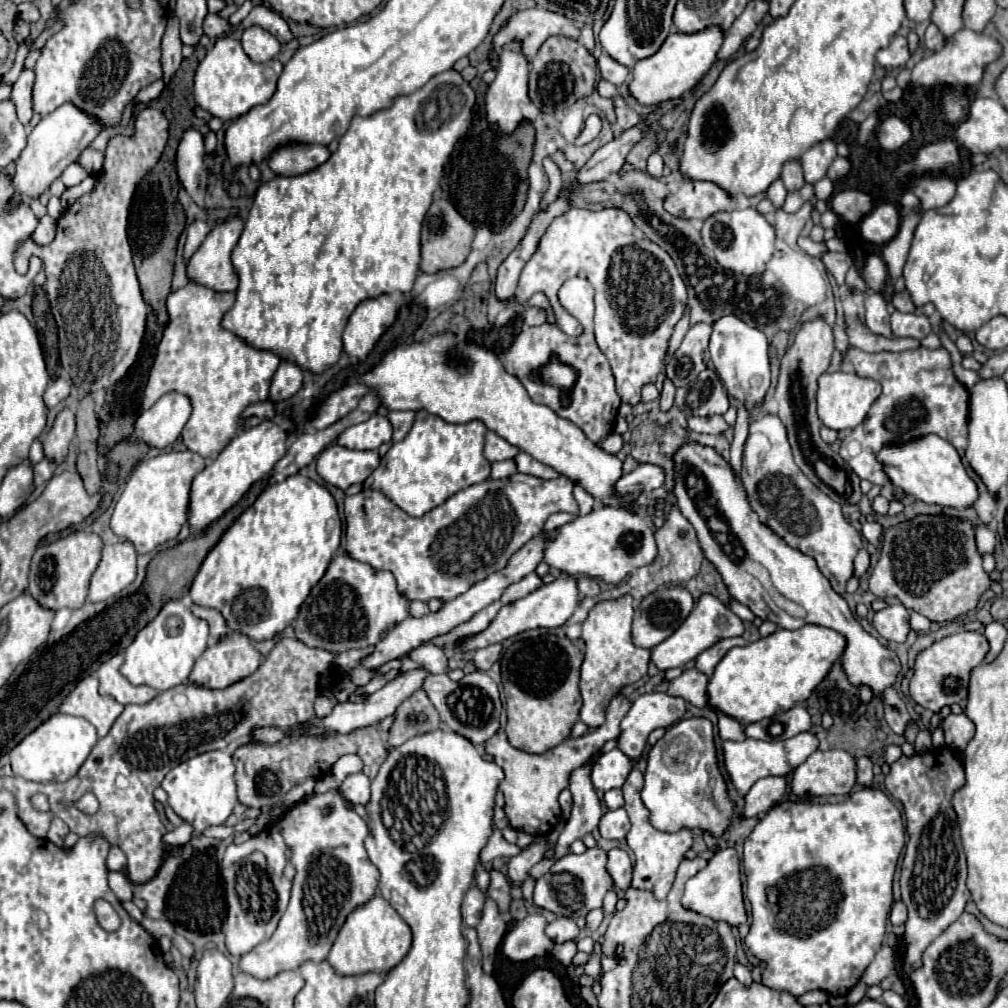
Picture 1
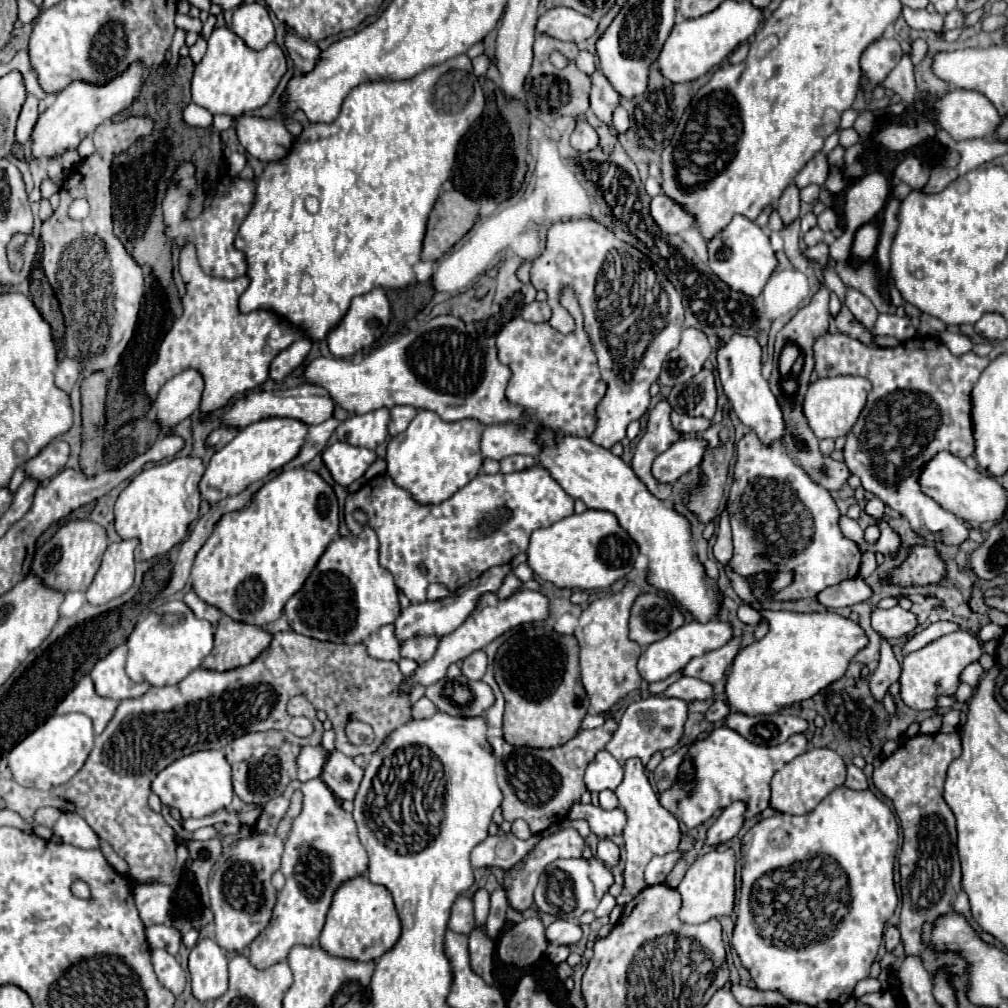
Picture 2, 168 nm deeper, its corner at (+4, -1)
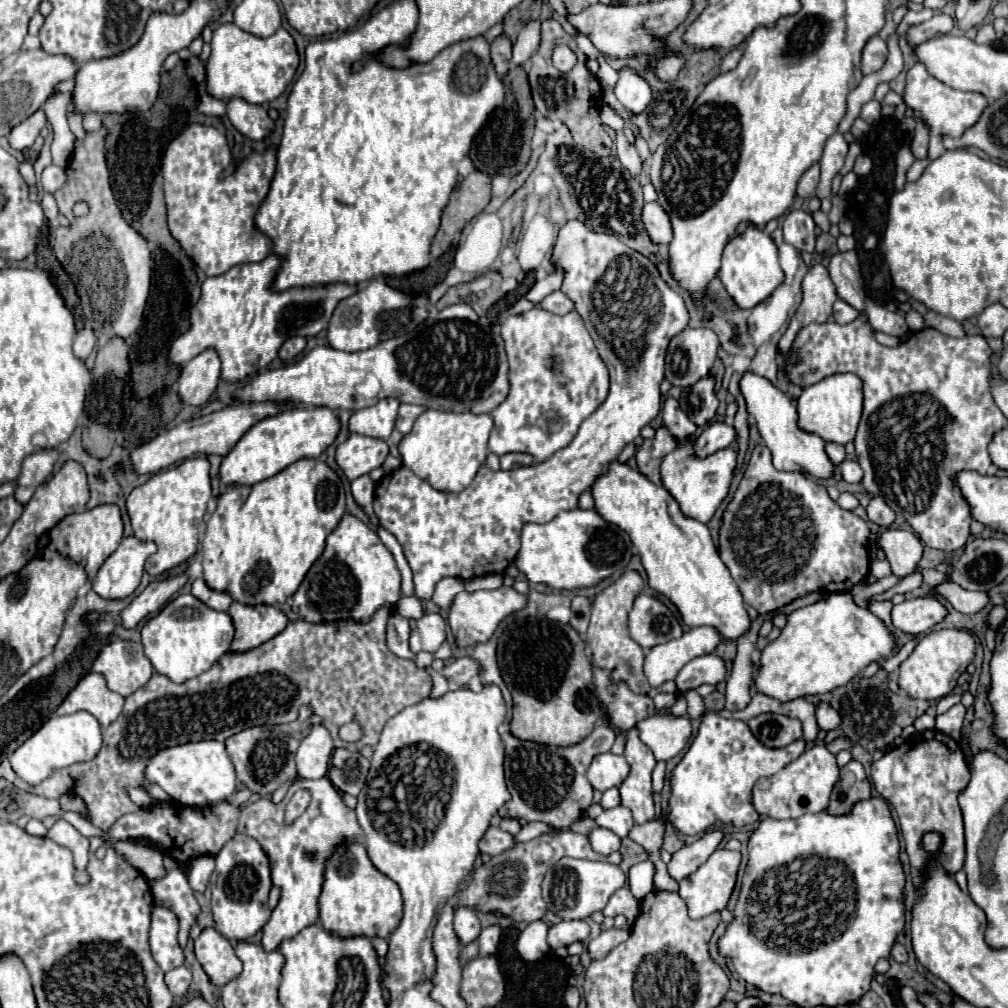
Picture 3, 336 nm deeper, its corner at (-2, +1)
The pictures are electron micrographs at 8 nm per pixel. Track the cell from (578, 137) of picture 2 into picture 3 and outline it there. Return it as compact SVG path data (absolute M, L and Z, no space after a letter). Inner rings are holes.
M556 19L542 21L542 41L538 51L530 59L530 71L528 71L532 97L536 109L548 117L548 119L560 119L572 133L574 141L582 145L584 149L592 151L596 157L608 157L612 149L612 139L604 131L604 125L600 121L600 105L602 105L602 87L600 81L586 69L586 55L576 47L572 35L564 31L564 27ZM560 43L566 43L578 57L576 65L568 73L560 73L552 65L552 49Z

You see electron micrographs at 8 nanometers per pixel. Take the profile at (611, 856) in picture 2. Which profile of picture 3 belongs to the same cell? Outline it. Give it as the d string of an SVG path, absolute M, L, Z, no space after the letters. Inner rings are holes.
M594 827L588 833L588 839L590 839L592 849L602 855L610 855L620 849L620 837L616 837L616 833L612 833L610 829L604 829L604 827Z

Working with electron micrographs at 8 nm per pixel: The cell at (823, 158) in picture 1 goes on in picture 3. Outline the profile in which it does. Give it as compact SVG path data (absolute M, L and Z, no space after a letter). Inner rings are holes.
M814 163L798 181L798 195L800 197L812 197L814 191L816 191L816 185L818 185L818 179L820 179L820 165Z

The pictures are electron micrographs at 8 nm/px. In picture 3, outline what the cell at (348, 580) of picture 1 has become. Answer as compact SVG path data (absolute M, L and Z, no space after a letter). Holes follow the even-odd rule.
M344 513L338 527L326 537L324 553L294 593L292 605L298 605L298 615L310 623L336 619L368 621L376 609L394 607L400 597L400 571L392 553L384 547L376 531L356 515Z

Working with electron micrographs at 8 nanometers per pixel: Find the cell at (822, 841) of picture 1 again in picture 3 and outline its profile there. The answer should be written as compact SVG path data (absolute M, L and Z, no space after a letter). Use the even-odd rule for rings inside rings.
M872 797L868 801L856 803L852 813L834 817L826 811L804 815L798 819L764 819L758 829L752 833L748 841L748 865L744 883L738 895L738 903L734 907L734 919L728 923L728 929L718 939L718 953L722 957L730 957L736 973L750 985L766 991L766 993L778 993L790 1003L798 1007L814 1007L814 1005L826 1005L826 1007L838 1007L838 1005L850 1005L856 1003L868 989L874 977L874 965L880 957L890 957L890 951L896 943L898 933L904 929L904 903L902 903L902 889L904 889L904 873L898 861L898 831L892 821L890 809L882 797Z

